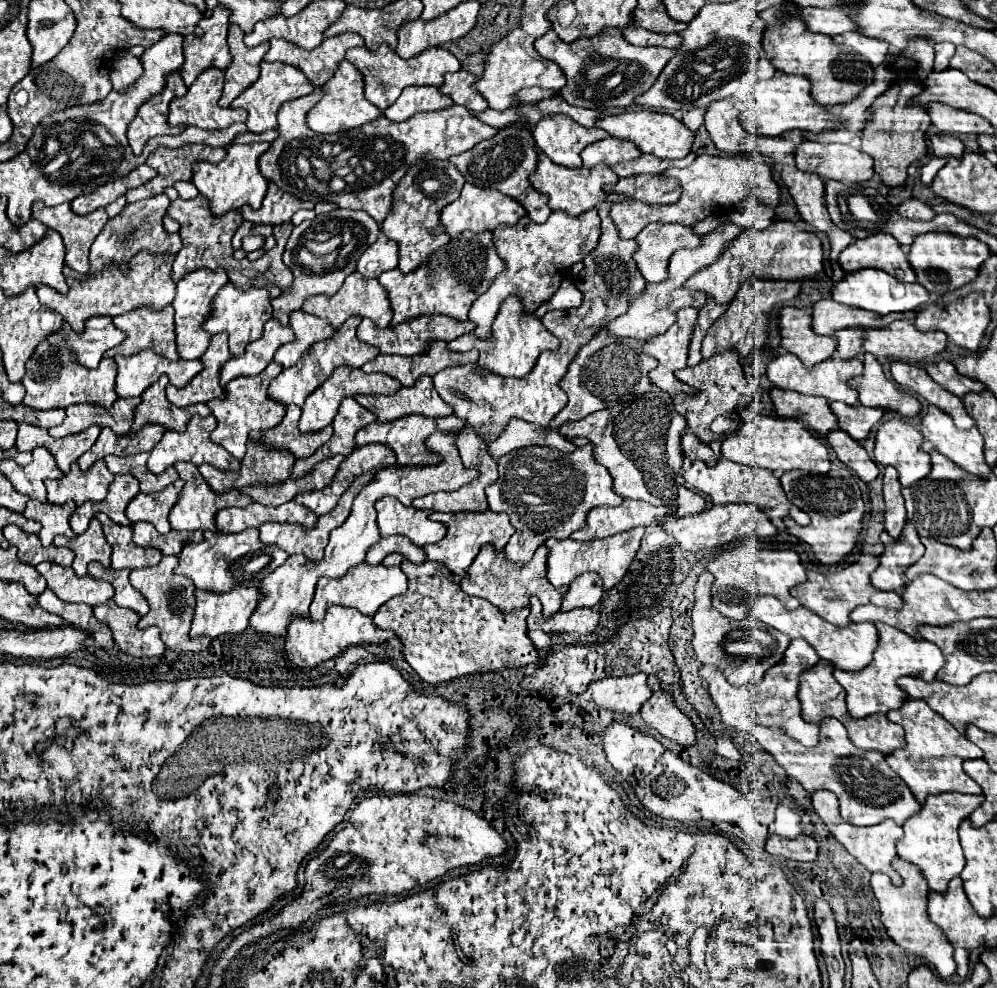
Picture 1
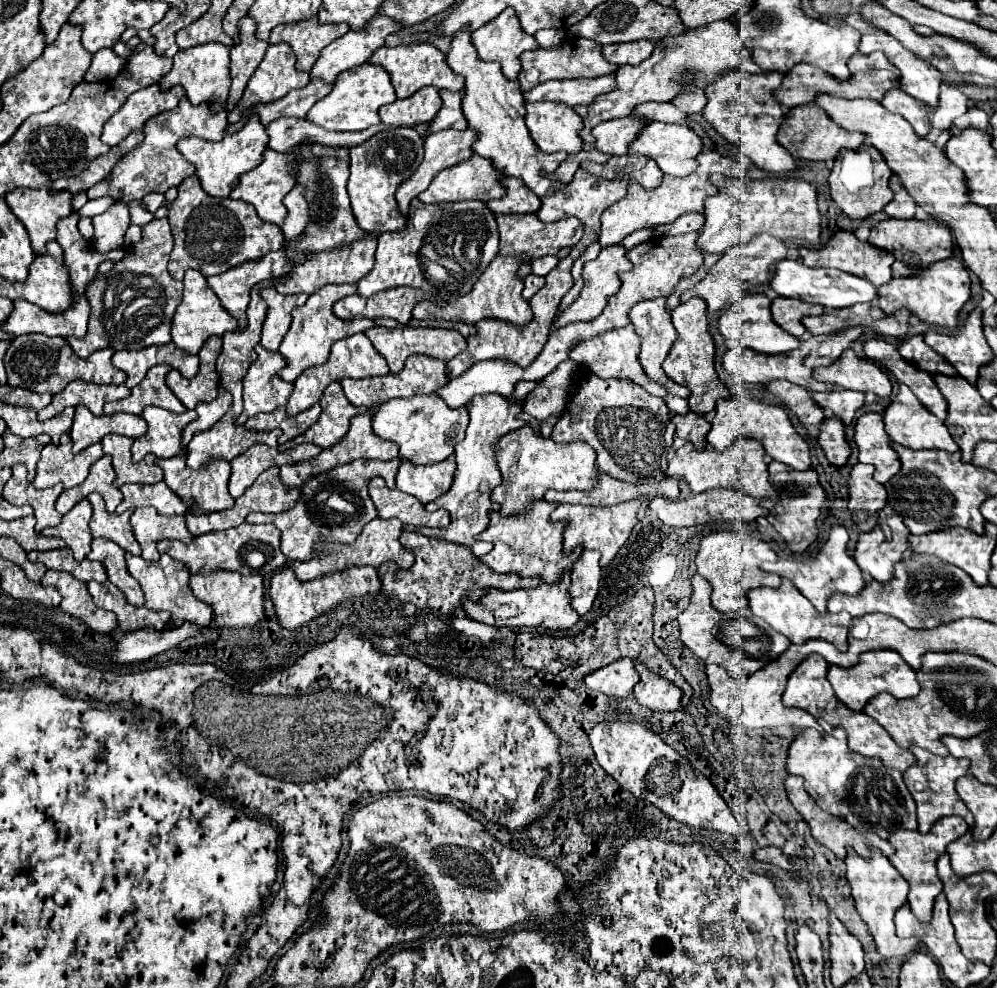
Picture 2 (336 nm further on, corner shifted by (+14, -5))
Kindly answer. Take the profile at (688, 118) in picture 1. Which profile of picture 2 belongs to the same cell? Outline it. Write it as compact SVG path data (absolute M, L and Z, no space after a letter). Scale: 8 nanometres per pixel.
M695 88L693 92L681 92L677 94L677 98L673 98L673 104L683 110L685 114L693 114L693 112L701 112L707 104L707 96L703 92L703 88Z

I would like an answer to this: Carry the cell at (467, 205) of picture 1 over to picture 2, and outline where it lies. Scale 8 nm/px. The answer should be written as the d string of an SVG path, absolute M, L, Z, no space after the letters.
M473 154L469 160L463 160L455 166L449 166L433 176L431 186L419 194L419 200L425 204L431 202L457 202L457 200L487 200L500 199L505 194L505 188L501 186L501 170L495 168L495 164L489 158L483 158L479 154Z

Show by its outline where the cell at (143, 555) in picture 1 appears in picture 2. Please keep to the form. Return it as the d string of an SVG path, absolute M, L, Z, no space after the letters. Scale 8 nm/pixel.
M91 492L89 502L93 506L93 518L91 518L91 534L93 538L109 538L113 542L117 542L123 550L131 552L131 554L141 554L141 548L131 532L129 526L129 516L133 514L133 510L127 510L123 514L109 514L105 510L105 502L103 496L97 492Z

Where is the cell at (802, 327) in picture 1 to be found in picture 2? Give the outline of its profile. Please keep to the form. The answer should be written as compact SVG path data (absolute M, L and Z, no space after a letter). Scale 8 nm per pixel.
M763 292L743 296L727 312L721 314L719 324L717 324L719 334L727 340L735 340L743 346L749 346L749 348L753 348L757 352L765 352L765 354L781 354L781 352L789 352L789 350L797 348L799 340L793 338L791 334L787 334L781 326L777 326L773 322L771 312L769 312L769 304L771 304L771 300Z

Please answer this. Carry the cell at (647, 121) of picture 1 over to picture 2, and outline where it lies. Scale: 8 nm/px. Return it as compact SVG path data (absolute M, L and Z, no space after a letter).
M649 122L639 136L635 138L635 142L629 146L629 154L645 154L649 158L653 158L663 174L669 176L689 176L695 168L697 168L697 154L701 152L703 142L701 138L683 124L665 124L665 122Z

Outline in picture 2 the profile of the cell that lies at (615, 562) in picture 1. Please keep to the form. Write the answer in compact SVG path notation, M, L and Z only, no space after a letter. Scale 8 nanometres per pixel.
M641 498L621 502L617 506L581 506L581 504L559 504L551 518L567 522L565 530L565 552L571 552L577 544L583 544L587 550L599 550L601 552L601 566L607 566L619 548L627 542L631 536L633 526L637 524L637 510L641 506Z

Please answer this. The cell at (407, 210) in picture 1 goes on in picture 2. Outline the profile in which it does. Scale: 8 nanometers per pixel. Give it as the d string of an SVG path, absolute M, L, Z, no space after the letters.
M387 128L383 132L377 132L363 144L351 146L351 176L347 182L347 190L351 196L353 216L365 232L383 234L405 228L407 220L397 210L395 190L405 178L409 178L417 170L421 158L423 138L415 128Z

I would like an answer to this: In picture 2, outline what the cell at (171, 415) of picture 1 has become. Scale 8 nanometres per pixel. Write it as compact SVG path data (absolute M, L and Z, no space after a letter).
M167 364L153 366L145 380L137 384L131 390L131 396L117 402L105 404L105 414L117 414L117 412L129 412L129 414L141 414L145 406L159 406L169 412L185 412L185 406L175 398L175 394L165 384L165 376L171 370Z

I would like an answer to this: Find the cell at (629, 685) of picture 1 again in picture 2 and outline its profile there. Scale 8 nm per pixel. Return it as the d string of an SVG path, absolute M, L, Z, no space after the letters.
M621 658L621 660L615 660L613 664L609 664L605 668L599 668L595 672L587 674L585 684L587 684L587 688L603 692L607 696L627 698L627 694L637 684L637 678L639 678L639 674L633 668L633 660Z

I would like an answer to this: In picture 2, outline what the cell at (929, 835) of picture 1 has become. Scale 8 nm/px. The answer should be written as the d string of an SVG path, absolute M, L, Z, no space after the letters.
M949 816L949 818L943 818L941 822L937 822L933 826L933 830L929 834L925 834L925 836L919 834L917 830L915 832L897 832L897 834L891 834L889 836L889 844L895 848L895 854L889 856L889 860L901 872L901 876L909 882L911 890L909 890L907 902L909 902L913 914L921 922L929 922L931 910L933 910L933 900L943 892L943 882L937 876L935 862L937 862L937 858L941 854L945 854L947 844L951 844L953 840L957 840L959 836L963 836L967 830L969 828L965 826L965 820L963 818Z

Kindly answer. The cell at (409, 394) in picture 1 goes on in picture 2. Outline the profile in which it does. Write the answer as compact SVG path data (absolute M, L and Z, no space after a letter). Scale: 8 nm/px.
M413 354L405 360L405 368L399 374L387 374L387 376L371 376L371 378L361 378L361 380L353 380L353 378L343 378L341 386L345 396L349 398L349 402L353 406L367 406L367 408L375 408L391 398L411 398L415 394L431 394L435 392L439 386L445 386L445 382L449 382L447 376L447 362L433 358L433 356L425 356L425 354Z

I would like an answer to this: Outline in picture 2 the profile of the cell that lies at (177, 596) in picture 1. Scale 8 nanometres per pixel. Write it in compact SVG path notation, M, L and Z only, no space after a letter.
M129 552L125 554L125 558L127 558L127 570L139 582L139 586L145 594L145 606L149 610L171 612L173 626L181 626L183 622L193 622L203 628L203 626L211 624L213 608L209 608L209 604L205 604L193 596L191 586L189 586L191 572L189 572L189 568L185 568L185 564L173 560L169 554L161 554L161 558L157 562L147 562L141 556L133 556Z

